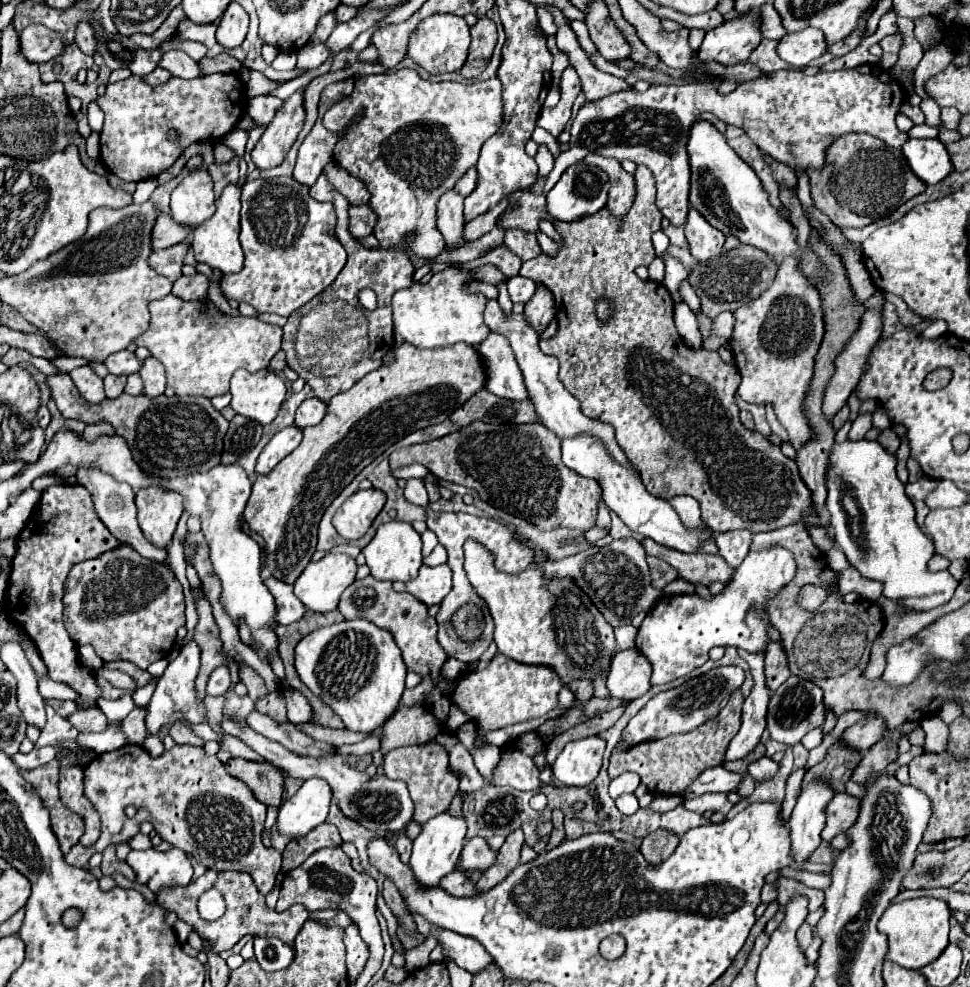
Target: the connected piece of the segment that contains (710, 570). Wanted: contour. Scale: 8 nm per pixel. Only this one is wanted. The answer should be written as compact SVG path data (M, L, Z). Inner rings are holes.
M644 538L642 546L646 554L668 562L680 572L682 578L694 584L710 586L712 582L722 582L726 586L732 580L734 568L728 566L728 562L718 554L680 554L678 550L670 550L652 542L652 538Z

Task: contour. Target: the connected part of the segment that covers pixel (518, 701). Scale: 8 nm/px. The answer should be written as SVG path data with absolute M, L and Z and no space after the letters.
M372 576L354 580L344 590L338 610L346 620L364 618L392 632L408 670L422 676L422 682L416 688L404 690L402 702L406 706L424 704L450 730L458 730L464 722L476 722L478 738L482 738L482 734L488 730L498 730L516 722L544 716L558 704L558 690L562 684L556 674L552 674L552 668L520 664L504 654L496 654L492 664L488 664L482 672L468 672L456 682L444 682L440 668L448 656L436 640L436 620L428 616L428 608L416 602L416 598L412 598L408 592L396 592L390 580L376 580Z

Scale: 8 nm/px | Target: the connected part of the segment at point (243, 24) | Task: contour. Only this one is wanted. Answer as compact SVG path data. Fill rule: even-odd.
M232 2L220 24L218 24L218 30L216 30L216 40L218 44L222 44L224 48L238 48L244 38L246 38L246 32L248 32L248 14L242 10L240 4Z

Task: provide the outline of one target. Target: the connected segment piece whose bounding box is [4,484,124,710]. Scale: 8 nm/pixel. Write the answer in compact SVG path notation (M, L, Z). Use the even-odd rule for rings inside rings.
M56 484L42 492L38 508L28 520L28 526L24 526L24 530L20 532L18 550L12 560L4 612L16 626L26 630L26 634L32 638L48 668L50 678L56 682L64 682L78 692L76 704L80 710L96 706L98 698L102 696L102 690L96 684L94 670L80 664L76 644L62 624L62 584L68 576L68 570L74 564L86 558L100 556L122 544L124 542L114 538L98 518L92 494L86 488L78 484Z

